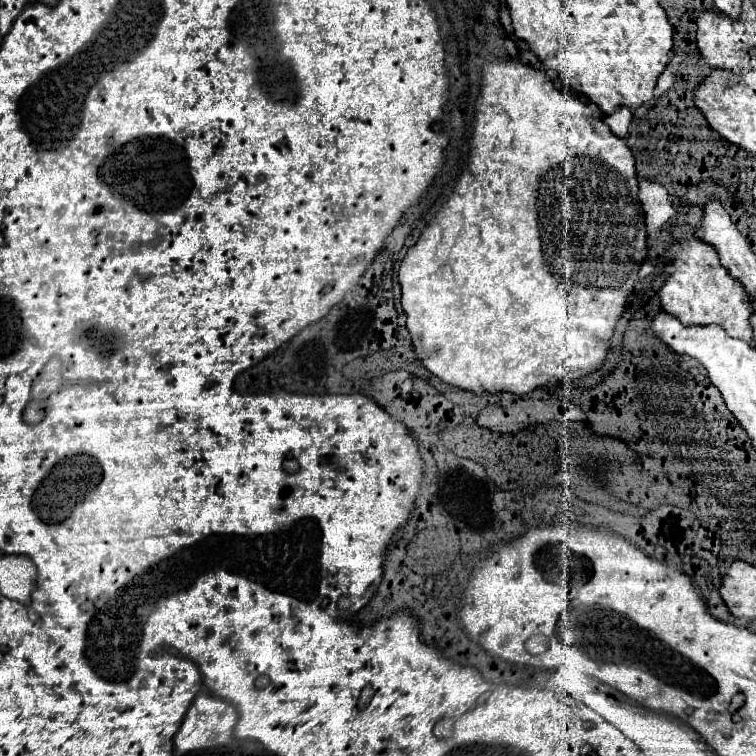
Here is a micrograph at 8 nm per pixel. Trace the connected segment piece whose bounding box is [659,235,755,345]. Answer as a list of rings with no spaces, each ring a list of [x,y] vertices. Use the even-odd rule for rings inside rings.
[[[691,235],[681,239],[671,251],[671,265],[673,273],[667,277],[659,297],[663,309],[677,317],[683,325],[719,325],[727,331],[727,335],[743,339],[751,345],[753,343],[753,327],[751,327],[751,315],[753,305],[747,299],[747,293],[743,293],[743,287],[739,281],[735,281],[729,271],[719,263],[719,255],[711,245],[705,241],[699,241]]]

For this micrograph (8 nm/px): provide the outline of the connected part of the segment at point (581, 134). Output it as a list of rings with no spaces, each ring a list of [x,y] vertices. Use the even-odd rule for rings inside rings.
[[[489,61],[483,67],[483,87],[477,101],[477,117],[471,137],[469,165],[459,177],[453,195],[435,215],[431,225],[421,233],[421,239],[409,249],[399,269],[401,305],[407,313],[407,329],[413,337],[413,347],[429,373],[443,383],[461,387],[475,395],[483,393],[513,393],[525,395],[533,389],[545,387],[553,377],[563,381],[577,381],[603,367],[617,319],[623,315],[629,297],[639,281],[639,267],[645,261],[647,231],[645,213],[637,197],[639,185],[635,175],[635,159],[623,139],[615,137],[611,129],[597,117],[589,115],[587,105],[579,95],[563,93],[545,77],[543,71],[521,65],[519,61]]]

